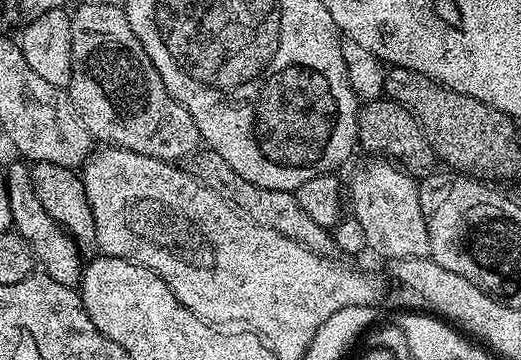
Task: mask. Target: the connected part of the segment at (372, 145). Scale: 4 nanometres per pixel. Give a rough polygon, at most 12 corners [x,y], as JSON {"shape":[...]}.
{"shape":[[382,97],[360,106],[356,140],[417,179],[437,158],[407,108]]}

